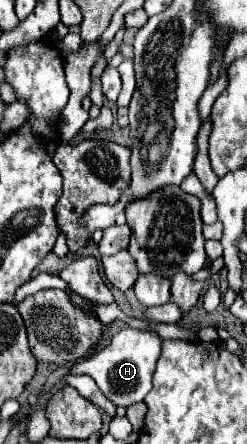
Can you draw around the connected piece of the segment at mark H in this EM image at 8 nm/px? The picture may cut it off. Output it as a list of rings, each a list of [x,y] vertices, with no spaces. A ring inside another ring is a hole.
[[[124,328],[118,334],[112,336],[110,344],[98,352],[94,352],[90,358],[82,360],[71,370],[70,375],[88,374],[96,380],[98,388],[102,394],[114,404],[114,406],[124,406],[116,408],[116,418],[122,418],[126,414],[126,408],[130,404],[142,402],[146,394],[152,388],[152,374],[154,374],[154,364],[158,360],[162,340],[154,332],[146,330],[136,330],[136,328]]]

